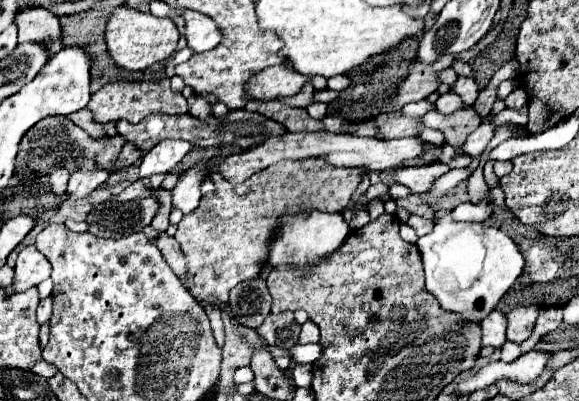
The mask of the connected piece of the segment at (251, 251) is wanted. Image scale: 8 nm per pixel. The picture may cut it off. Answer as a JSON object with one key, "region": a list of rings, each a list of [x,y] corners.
{"region":[[[302,158],[302,160],[284,160],[268,166],[266,170],[256,172],[256,176],[244,180],[242,184],[224,182],[220,176],[214,176],[216,192],[204,194],[200,206],[186,214],[176,230],[176,240],[182,246],[186,258],[186,280],[184,286],[198,302],[208,302],[210,306],[228,306],[230,290],[244,282],[256,280],[266,264],[270,240],[280,226],[282,216],[310,214],[312,210],[320,212],[340,212],[350,206],[350,198],[360,184],[362,174],[368,174],[368,168],[336,168],[322,158]]]}

